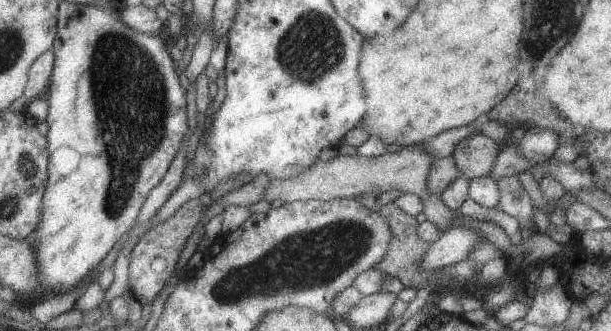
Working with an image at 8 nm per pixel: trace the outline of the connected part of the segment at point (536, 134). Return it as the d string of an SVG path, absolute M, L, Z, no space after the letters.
M530 127L521 140L517 140L519 152L534 164L540 165L554 156L561 146L561 140L554 128Z

